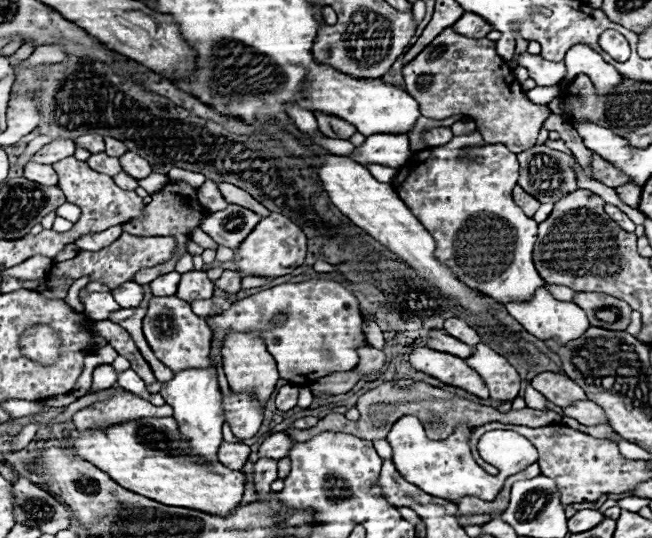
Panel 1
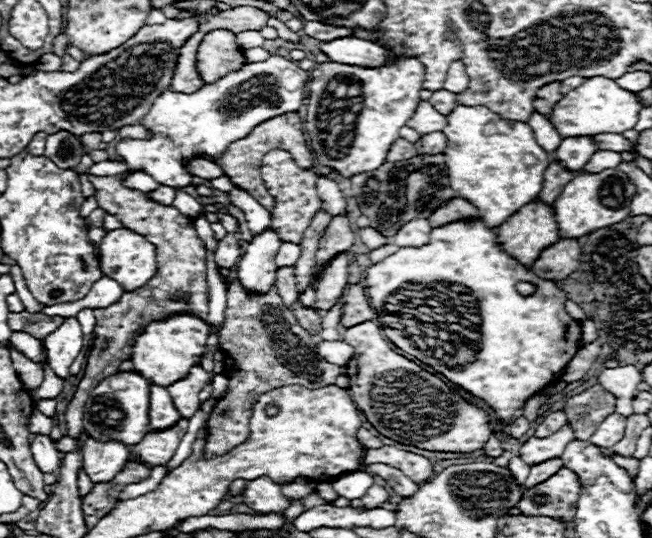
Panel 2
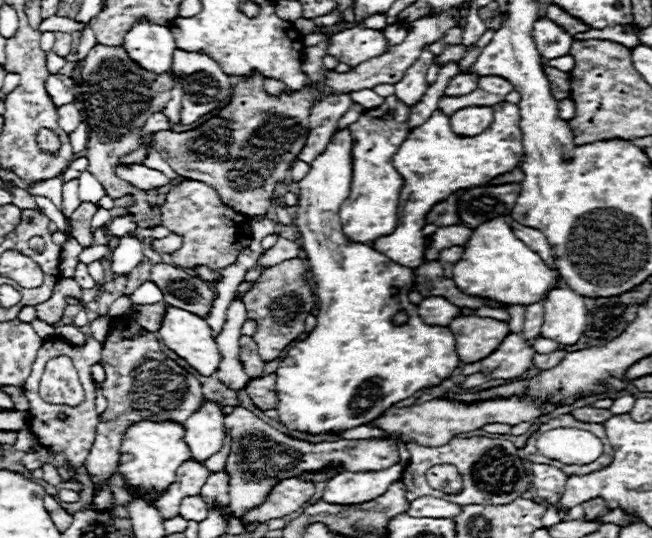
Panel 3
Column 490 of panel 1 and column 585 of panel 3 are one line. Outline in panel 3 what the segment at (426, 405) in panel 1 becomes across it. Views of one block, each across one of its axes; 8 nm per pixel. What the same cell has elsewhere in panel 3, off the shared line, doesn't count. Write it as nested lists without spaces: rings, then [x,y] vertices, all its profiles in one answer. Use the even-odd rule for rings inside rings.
[[[586,406],[586,408],[578,408],[572,412],[574,418],[582,420],[582,422],[596,422],[596,424],[602,424],[606,422],[612,414],[610,410],[602,410],[602,408],[592,408],[592,406]]]

